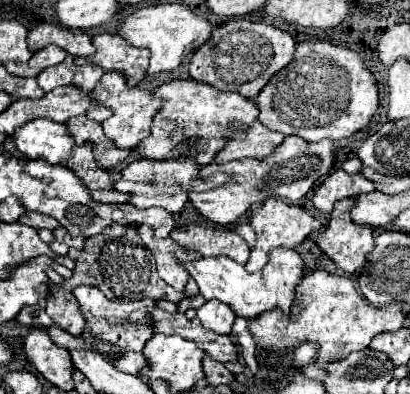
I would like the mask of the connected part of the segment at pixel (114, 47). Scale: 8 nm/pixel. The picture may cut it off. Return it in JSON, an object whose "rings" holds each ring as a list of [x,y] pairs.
{"rings":[[[111,33],[93,37],[93,45],[97,49],[95,55],[91,55],[89,59],[77,57],[75,59],[77,65],[95,63],[105,71],[121,71],[125,73],[129,85],[137,85],[145,77],[151,55],[147,49],[131,47],[121,35],[111,35]]]}

